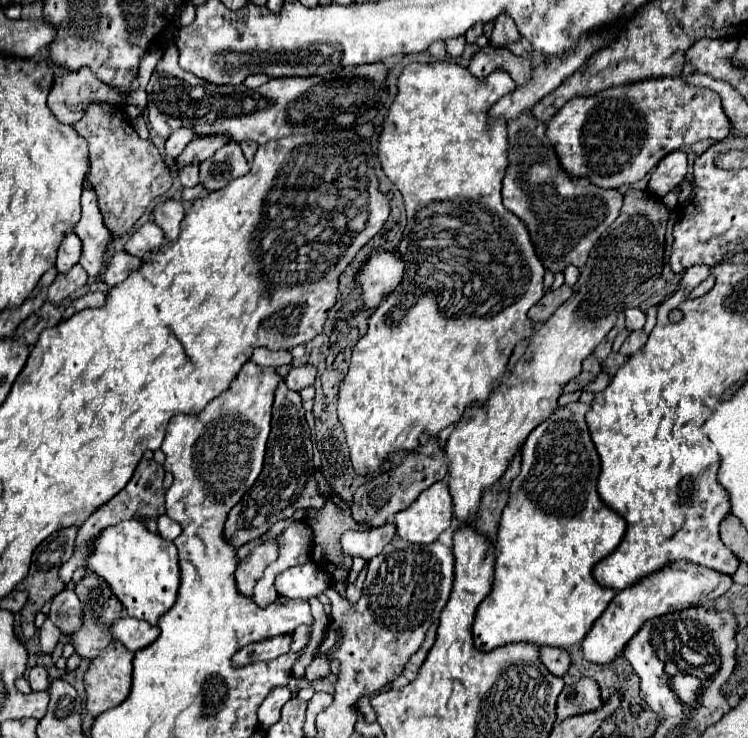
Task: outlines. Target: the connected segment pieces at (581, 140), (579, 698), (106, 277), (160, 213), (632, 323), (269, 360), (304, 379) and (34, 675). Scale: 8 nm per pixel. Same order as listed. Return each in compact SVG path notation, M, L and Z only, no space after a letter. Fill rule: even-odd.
M652 78L650 82L634 82L634 86L612 86L610 90L592 94L590 98L574 98L554 114L546 130L562 168L576 178L588 178L600 188L622 188L634 184L642 180L666 154L704 138L722 140L728 134L730 120L722 110L720 96L708 88L690 86L682 78Z
M580 678L572 688L564 688L558 696L558 718L556 722L562 722L564 718L584 714L590 710L596 710L602 706L600 688L596 680L592 678Z
M116 252L110 256L104 272L98 276L104 284L108 286L116 286L120 282L124 282L132 270L136 270L142 264L142 258L130 256L126 252Z
M166 200L154 208L154 222L164 230L166 240L176 240L180 234L180 222L184 218L184 206L180 200Z
M630 308L624 314L626 314L626 328L628 330L642 330L642 326L646 322L646 316L640 308Z
M256 348L254 354L252 354L252 360L260 366L284 366L284 364L292 362L292 354L286 352L286 350L272 352L272 350L266 350L266 348Z
M302 364L302 366L296 366L290 370L290 374L284 378L286 386L294 392L300 392L302 388L306 386L312 386L316 380L316 368L310 366L310 364Z
M34 666L28 672L28 682L32 686L32 692L44 692L50 688L50 680L48 680L48 672L42 666Z

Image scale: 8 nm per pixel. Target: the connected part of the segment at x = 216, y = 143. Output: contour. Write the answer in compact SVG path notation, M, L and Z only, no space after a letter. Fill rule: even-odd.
M212 134L210 138L194 138L190 142L190 146L186 146L186 150L176 158L176 162L180 166L184 164L200 164L202 160L210 158L220 146L228 144L230 136L228 134Z

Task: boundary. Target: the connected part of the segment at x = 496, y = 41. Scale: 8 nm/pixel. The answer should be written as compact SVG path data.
M500 16L496 18L496 26L494 32L490 36L490 46L498 46L498 48L508 48L514 42L520 42L522 36L516 30L516 24L508 18L508 16Z

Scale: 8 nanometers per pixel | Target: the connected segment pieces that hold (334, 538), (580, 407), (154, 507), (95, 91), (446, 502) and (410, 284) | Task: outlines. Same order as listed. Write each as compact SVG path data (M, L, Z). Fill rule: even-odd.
M328 500L320 510L308 510L306 524L314 532L312 562L326 570L334 582L344 580L352 566L352 558L342 554L340 536L350 528L358 528L350 514L350 506L344 500Z
M582 402L558 408L546 422L530 432L522 446L522 470L510 486L510 498L502 512L498 532L496 582L492 592L480 602L472 624L478 650L488 652L510 642L572 648L584 640L592 624L616 596L616 592L598 586L592 568L616 550L626 532L626 520L608 508L596 490L600 458L584 420L588 410L590 406Z
M142 458L142 462L138 464L132 480L114 496L110 498L110 502L102 504L78 530L78 538L76 538L76 550L72 554L72 558L62 564L62 570L60 570L60 578L68 584L72 580L72 572L80 566L86 566L86 560L88 556L92 554L92 548L94 548L94 540L96 536L106 530L108 526L116 526L120 520L130 520L130 518L136 518L136 520L150 520L150 518L158 518L164 514L164 488L162 488L162 480L164 480L164 468L160 464L156 464L154 460L146 460Z
M90 68L58 74L48 94L48 108L62 124L76 124L92 102L120 104L120 92L102 84Z
M444 480L426 488L412 506L396 514L396 528L402 540L414 544L434 542L452 524L452 496Z
M438 60L432 64L410 64L404 68L398 80L396 100L390 106L388 116L384 118L384 130L378 138L378 158L380 158L384 174L402 192L406 214L408 214L408 224L398 244L398 254L402 254L402 262L404 262L404 276L402 276L400 286L394 290L394 294L388 294L386 302L382 302L382 306L378 306L378 310L370 316L370 328L366 336L358 340L352 352L350 370L344 382L340 384L340 392L338 392L340 394L338 416L344 426L344 434L346 434L346 442L350 448L350 458L352 458L352 466L356 474L374 474L392 452L416 448L420 434L424 432L438 434L442 428L456 424L462 412L470 406L470 402L480 402L480 404L486 402L490 392L504 378L514 346L522 342L524 338L532 336L534 332L532 322L526 316L526 312L544 296L544 286L542 286L544 266L540 264L534 252L534 246L530 242L524 222L502 206L500 188L502 188L502 178L506 174L506 166L508 166L508 134L506 134L506 122L490 122L488 118L490 106L498 102L502 96L510 94L510 90L516 90L516 84L502 70L496 70L486 78L476 78L460 64L448 62L448 60L446 62Z

